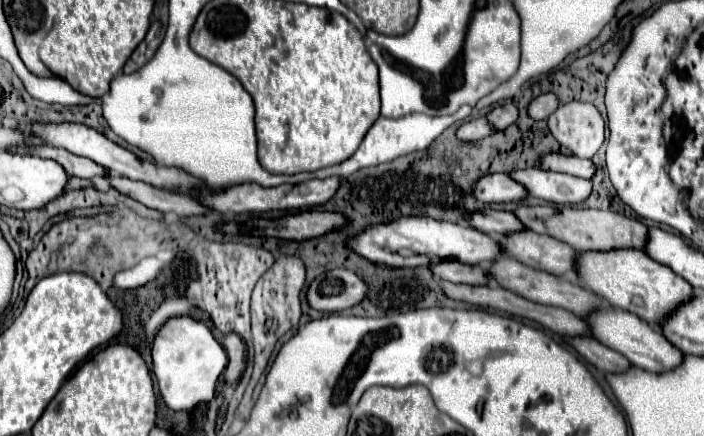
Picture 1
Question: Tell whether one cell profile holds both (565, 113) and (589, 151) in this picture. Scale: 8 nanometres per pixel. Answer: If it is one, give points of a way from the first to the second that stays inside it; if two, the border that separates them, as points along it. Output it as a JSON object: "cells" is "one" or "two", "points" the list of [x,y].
{"cells":"one","points":[[584,144]]}

